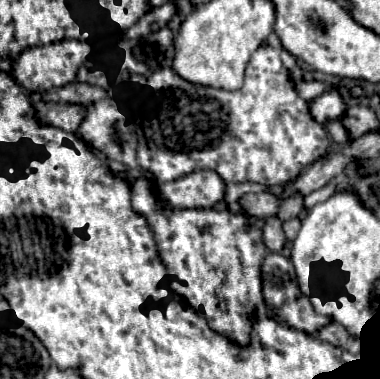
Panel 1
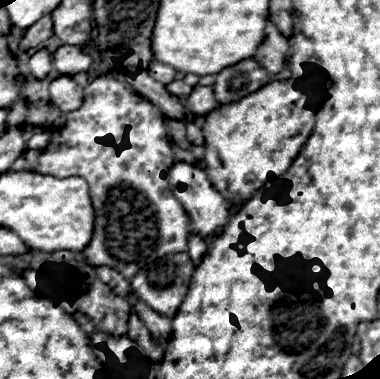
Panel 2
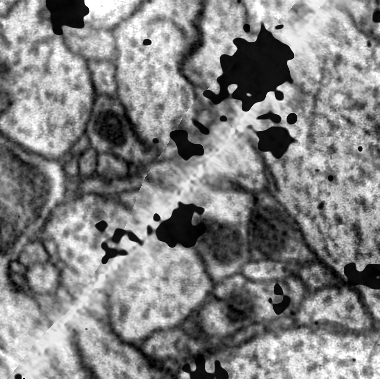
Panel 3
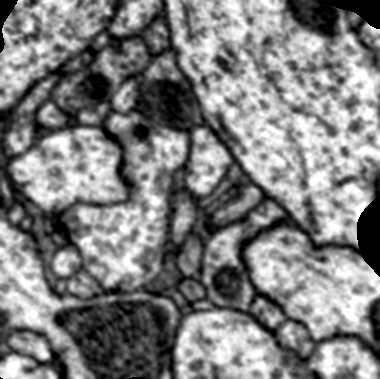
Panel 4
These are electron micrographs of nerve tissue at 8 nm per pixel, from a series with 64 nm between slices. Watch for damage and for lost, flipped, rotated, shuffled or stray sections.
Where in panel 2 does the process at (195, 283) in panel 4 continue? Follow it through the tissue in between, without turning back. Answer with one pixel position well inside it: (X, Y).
(180, 88)

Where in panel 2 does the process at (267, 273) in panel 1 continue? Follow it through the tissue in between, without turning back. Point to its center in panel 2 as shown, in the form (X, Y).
(233, 82)

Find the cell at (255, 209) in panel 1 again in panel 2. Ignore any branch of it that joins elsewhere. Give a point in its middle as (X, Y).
(179, 136)

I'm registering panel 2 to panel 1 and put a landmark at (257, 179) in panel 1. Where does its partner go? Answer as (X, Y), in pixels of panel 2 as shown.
(157, 130)

